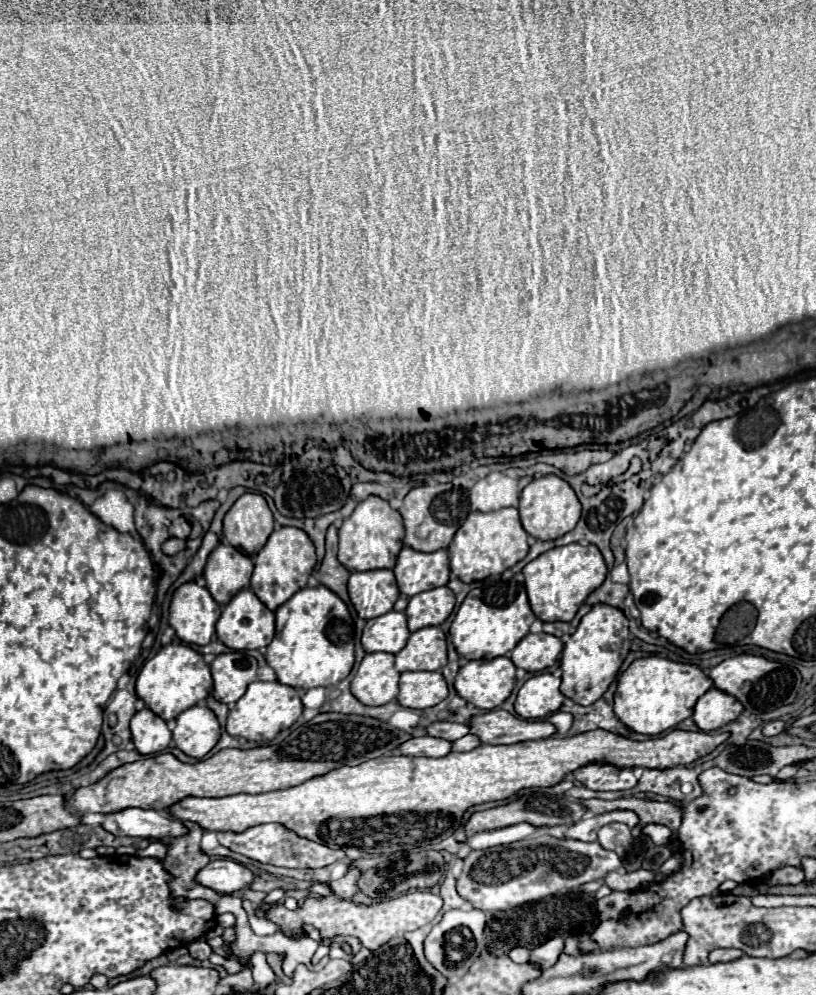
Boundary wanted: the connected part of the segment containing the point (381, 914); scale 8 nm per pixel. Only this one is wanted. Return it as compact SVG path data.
M348 865L346 873L336 879L330 881L330 895L324 897L306 897L302 905L298 905L298 909L290 911L284 905L266 905L262 909L262 913L266 915L266 919L270 919L272 923L278 925L280 933L294 939L296 935L308 935L308 931L304 929L304 925L312 925L322 939L334 939L334 937L356 937L360 939L360 943L374 951L380 945L384 945L386 941L390 941L392 937L403 936L406 932L414 931L418 927L424 927L426 923L430 923L438 911L442 909L442 899L440 895L432 893L430 889L424 891L408 891L404 895L398 895L394 899L386 899L386 901L374 901L374 903L354 903L352 897L360 891L358 889L358 879L360 879L360 869Z

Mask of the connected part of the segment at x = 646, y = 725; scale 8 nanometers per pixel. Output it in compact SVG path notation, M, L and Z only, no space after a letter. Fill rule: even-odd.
M658 655L642 657L632 661L630 667L620 675L614 695L614 713L636 733L660 735L686 717L692 717L698 697L702 697L710 687L712 679L698 665L676 663Z

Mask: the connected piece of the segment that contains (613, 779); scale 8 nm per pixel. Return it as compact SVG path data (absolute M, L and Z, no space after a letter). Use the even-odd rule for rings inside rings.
M588 763L572 771L572 777L594 791L626 791L636 785L636 777L630 769L620 769L612 763Z

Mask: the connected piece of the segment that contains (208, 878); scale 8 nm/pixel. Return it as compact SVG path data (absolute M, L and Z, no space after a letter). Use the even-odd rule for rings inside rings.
M212 859L204 869L196 873L196 883L214 889L218 893L236 893L252 881L252 871L232 859Z

